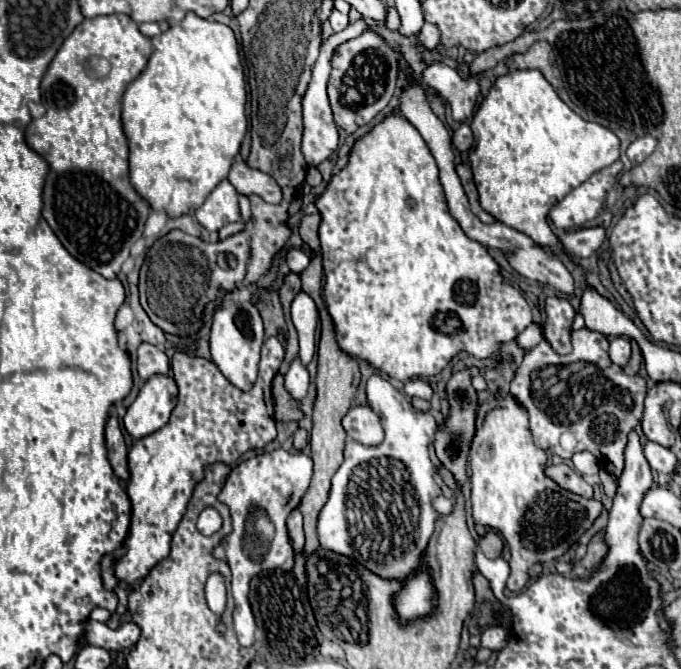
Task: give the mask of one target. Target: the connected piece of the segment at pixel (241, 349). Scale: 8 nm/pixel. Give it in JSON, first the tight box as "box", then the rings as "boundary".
{"box":[210,301,264,391],"boundary":[[[222,301],[222,307],[214,313],[212,321],[210,351],[214,365],[240,391],[250,391],[258,377],[262,343],[264,343],[264,327],[256,307],[250,301]]]}

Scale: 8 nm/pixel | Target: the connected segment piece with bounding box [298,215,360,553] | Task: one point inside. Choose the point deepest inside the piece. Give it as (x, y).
(338, 373)

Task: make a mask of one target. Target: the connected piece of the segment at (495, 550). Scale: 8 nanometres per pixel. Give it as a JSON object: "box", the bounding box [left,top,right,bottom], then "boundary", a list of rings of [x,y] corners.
{"box":[478,531,504,559],"boundary":[[[490,531],[483,537],[480,537],[478,545],[481,551],[490,559],[496,559],[496,557],[500,557],[502,555],[504,542],[502,537],[495,533],[495,531]]]}

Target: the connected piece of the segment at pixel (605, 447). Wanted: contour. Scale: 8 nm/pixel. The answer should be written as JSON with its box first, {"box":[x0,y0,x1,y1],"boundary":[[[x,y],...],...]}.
{"box":[510,329,646,477],"boundary":[[[590,329],[572,331],[572,353],[568,355],[558,355],[550,343],[542,339],[530,353],[526,353],[510,387],[512,397],[528,411],[530,431],[540,449],[560,455],[562,459],[570,459],[578,451],[590,451],[598,457],[602,469],[616,477],[620,477],[624,469],[624,447],[628,443],[628,435],[642,419],[646,391],[646,379],[640,375],[630,377],[622,371],[622,367],[614,365],[608,357],[608,339]]]}

